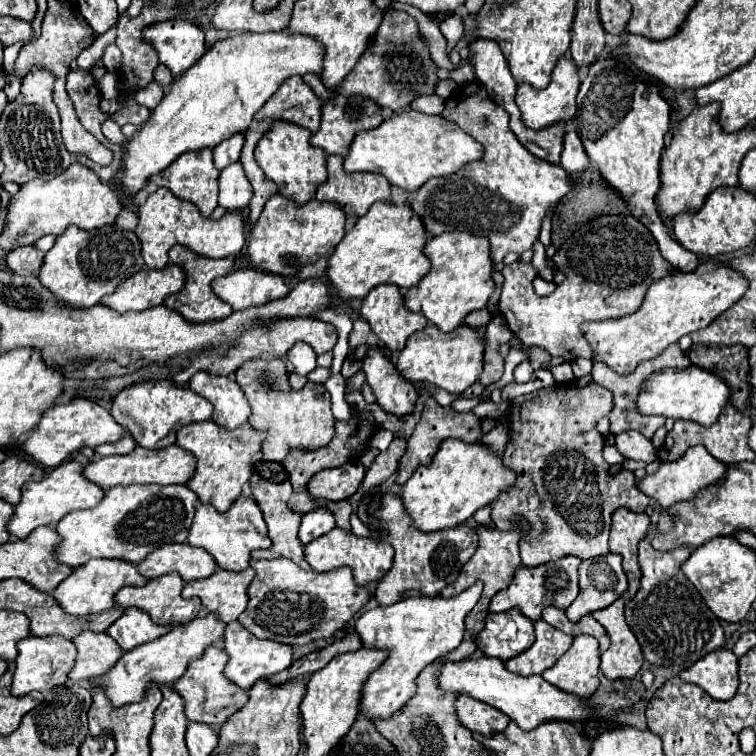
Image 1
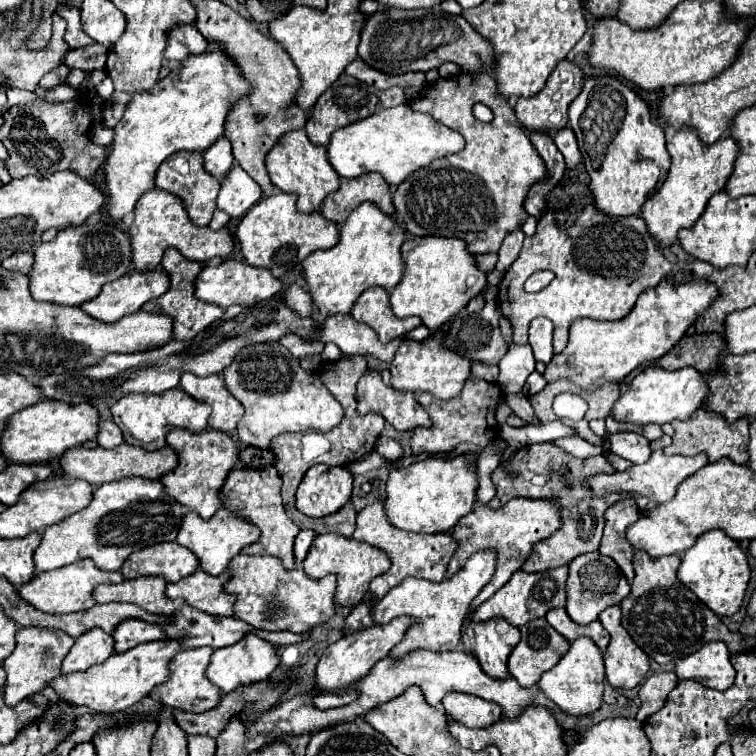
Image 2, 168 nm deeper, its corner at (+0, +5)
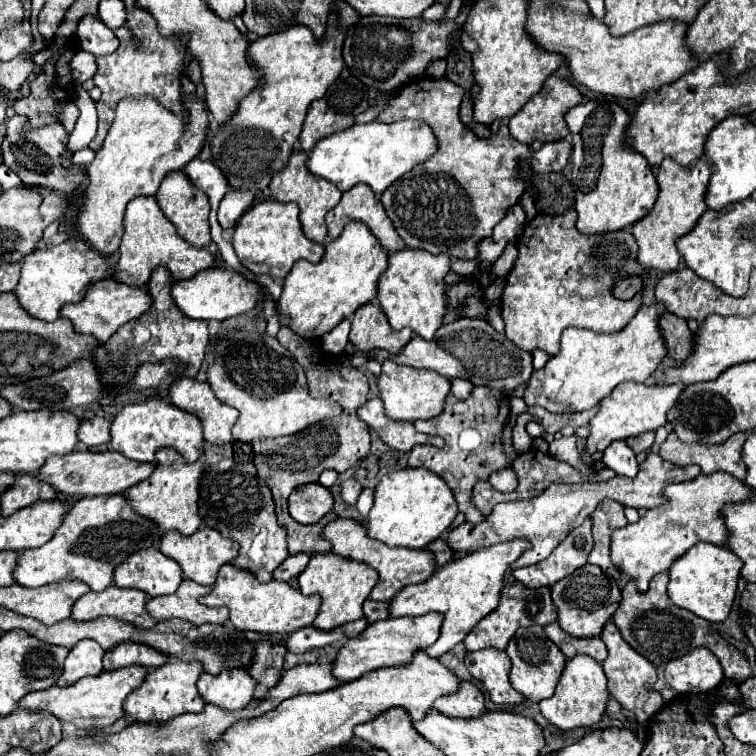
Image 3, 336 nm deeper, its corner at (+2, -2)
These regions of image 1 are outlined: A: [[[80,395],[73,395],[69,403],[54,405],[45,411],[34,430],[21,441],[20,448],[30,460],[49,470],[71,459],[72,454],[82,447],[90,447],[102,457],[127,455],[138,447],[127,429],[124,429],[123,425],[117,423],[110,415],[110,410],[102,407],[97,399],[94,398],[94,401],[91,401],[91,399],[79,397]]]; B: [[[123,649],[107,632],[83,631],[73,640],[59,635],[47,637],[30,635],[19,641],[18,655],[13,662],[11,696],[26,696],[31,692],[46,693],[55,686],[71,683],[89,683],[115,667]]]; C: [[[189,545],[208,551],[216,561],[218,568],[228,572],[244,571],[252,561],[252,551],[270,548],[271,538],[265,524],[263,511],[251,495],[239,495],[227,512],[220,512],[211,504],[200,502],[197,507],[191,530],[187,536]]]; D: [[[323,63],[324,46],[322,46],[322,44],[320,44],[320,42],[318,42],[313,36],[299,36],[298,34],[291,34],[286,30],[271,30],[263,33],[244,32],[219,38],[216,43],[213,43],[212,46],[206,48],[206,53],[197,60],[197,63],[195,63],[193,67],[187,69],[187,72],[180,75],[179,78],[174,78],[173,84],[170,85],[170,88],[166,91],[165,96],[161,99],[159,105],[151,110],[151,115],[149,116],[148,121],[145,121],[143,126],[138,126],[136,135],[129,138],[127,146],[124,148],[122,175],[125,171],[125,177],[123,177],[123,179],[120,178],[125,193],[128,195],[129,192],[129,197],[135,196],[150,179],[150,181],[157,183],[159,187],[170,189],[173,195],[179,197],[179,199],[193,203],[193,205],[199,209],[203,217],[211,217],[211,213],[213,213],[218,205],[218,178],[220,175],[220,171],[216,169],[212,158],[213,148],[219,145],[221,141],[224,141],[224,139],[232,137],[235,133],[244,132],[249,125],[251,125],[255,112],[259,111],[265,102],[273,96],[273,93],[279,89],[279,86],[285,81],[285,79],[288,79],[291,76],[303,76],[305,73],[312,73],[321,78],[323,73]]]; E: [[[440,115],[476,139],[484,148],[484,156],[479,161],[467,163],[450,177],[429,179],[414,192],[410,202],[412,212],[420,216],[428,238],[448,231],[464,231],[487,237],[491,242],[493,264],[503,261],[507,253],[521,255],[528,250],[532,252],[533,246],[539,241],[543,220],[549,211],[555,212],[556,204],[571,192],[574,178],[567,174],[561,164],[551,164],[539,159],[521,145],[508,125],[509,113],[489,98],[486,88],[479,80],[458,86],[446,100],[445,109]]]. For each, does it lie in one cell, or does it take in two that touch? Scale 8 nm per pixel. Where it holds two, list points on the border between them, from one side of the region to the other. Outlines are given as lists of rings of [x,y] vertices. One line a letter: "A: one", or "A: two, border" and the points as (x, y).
A: two, border (128, 434), (113, 442), (99, 444), (94, 449)
B: two, border (72, 640), (76, 649), (76, 657), (73, 666), (67, 674), (69, 680)
C: one
D: two, border (212, 149), (209, 146), (204, 146), (197, 150), (184, 152), (150, 178)
E: one

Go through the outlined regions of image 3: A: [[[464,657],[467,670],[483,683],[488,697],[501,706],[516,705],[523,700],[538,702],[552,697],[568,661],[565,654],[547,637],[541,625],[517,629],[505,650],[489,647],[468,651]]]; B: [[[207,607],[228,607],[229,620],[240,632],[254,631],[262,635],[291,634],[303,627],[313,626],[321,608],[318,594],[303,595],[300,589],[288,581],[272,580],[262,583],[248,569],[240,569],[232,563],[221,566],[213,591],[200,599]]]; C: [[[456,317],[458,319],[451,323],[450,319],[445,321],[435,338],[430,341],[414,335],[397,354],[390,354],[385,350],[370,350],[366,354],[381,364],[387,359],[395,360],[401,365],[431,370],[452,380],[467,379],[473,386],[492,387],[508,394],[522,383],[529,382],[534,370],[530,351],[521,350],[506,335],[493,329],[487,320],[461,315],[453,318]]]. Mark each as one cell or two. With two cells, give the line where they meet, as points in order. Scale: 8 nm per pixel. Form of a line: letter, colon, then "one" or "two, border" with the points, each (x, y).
A: two, border (504, 650), (510, 662), (508, 672), (510, 684), (524, 699)
B: one
C: one

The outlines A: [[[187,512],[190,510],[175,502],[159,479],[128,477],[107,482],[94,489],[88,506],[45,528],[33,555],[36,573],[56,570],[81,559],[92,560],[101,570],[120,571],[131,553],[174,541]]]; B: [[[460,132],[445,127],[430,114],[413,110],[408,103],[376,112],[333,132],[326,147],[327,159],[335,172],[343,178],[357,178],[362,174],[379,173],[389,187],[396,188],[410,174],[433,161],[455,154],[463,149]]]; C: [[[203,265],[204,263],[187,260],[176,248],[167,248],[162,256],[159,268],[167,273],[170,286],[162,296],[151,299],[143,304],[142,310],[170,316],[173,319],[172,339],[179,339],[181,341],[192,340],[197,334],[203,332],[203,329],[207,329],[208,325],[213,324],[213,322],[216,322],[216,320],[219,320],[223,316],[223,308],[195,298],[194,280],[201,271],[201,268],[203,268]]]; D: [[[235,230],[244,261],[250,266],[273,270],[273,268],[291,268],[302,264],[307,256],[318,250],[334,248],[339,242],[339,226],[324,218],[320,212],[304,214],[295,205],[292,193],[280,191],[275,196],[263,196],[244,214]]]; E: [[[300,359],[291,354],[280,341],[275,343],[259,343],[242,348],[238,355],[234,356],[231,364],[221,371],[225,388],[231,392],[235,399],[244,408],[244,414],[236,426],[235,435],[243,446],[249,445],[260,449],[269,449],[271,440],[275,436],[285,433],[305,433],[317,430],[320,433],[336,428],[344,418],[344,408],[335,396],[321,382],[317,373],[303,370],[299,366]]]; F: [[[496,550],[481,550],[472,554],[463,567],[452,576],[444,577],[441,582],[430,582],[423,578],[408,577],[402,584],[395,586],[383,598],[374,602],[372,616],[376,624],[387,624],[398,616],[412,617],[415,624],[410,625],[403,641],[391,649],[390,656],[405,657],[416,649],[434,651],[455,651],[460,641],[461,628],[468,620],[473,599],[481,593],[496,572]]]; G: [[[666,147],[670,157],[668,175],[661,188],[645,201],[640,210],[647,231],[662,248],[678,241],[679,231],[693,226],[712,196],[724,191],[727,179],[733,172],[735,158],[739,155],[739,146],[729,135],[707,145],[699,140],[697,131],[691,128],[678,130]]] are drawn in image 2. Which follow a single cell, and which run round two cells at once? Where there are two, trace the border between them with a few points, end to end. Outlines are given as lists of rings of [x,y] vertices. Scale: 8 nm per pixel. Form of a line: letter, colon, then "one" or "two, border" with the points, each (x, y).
A: one
B: one
C: one
D: one
E: one
F: one
G: one

